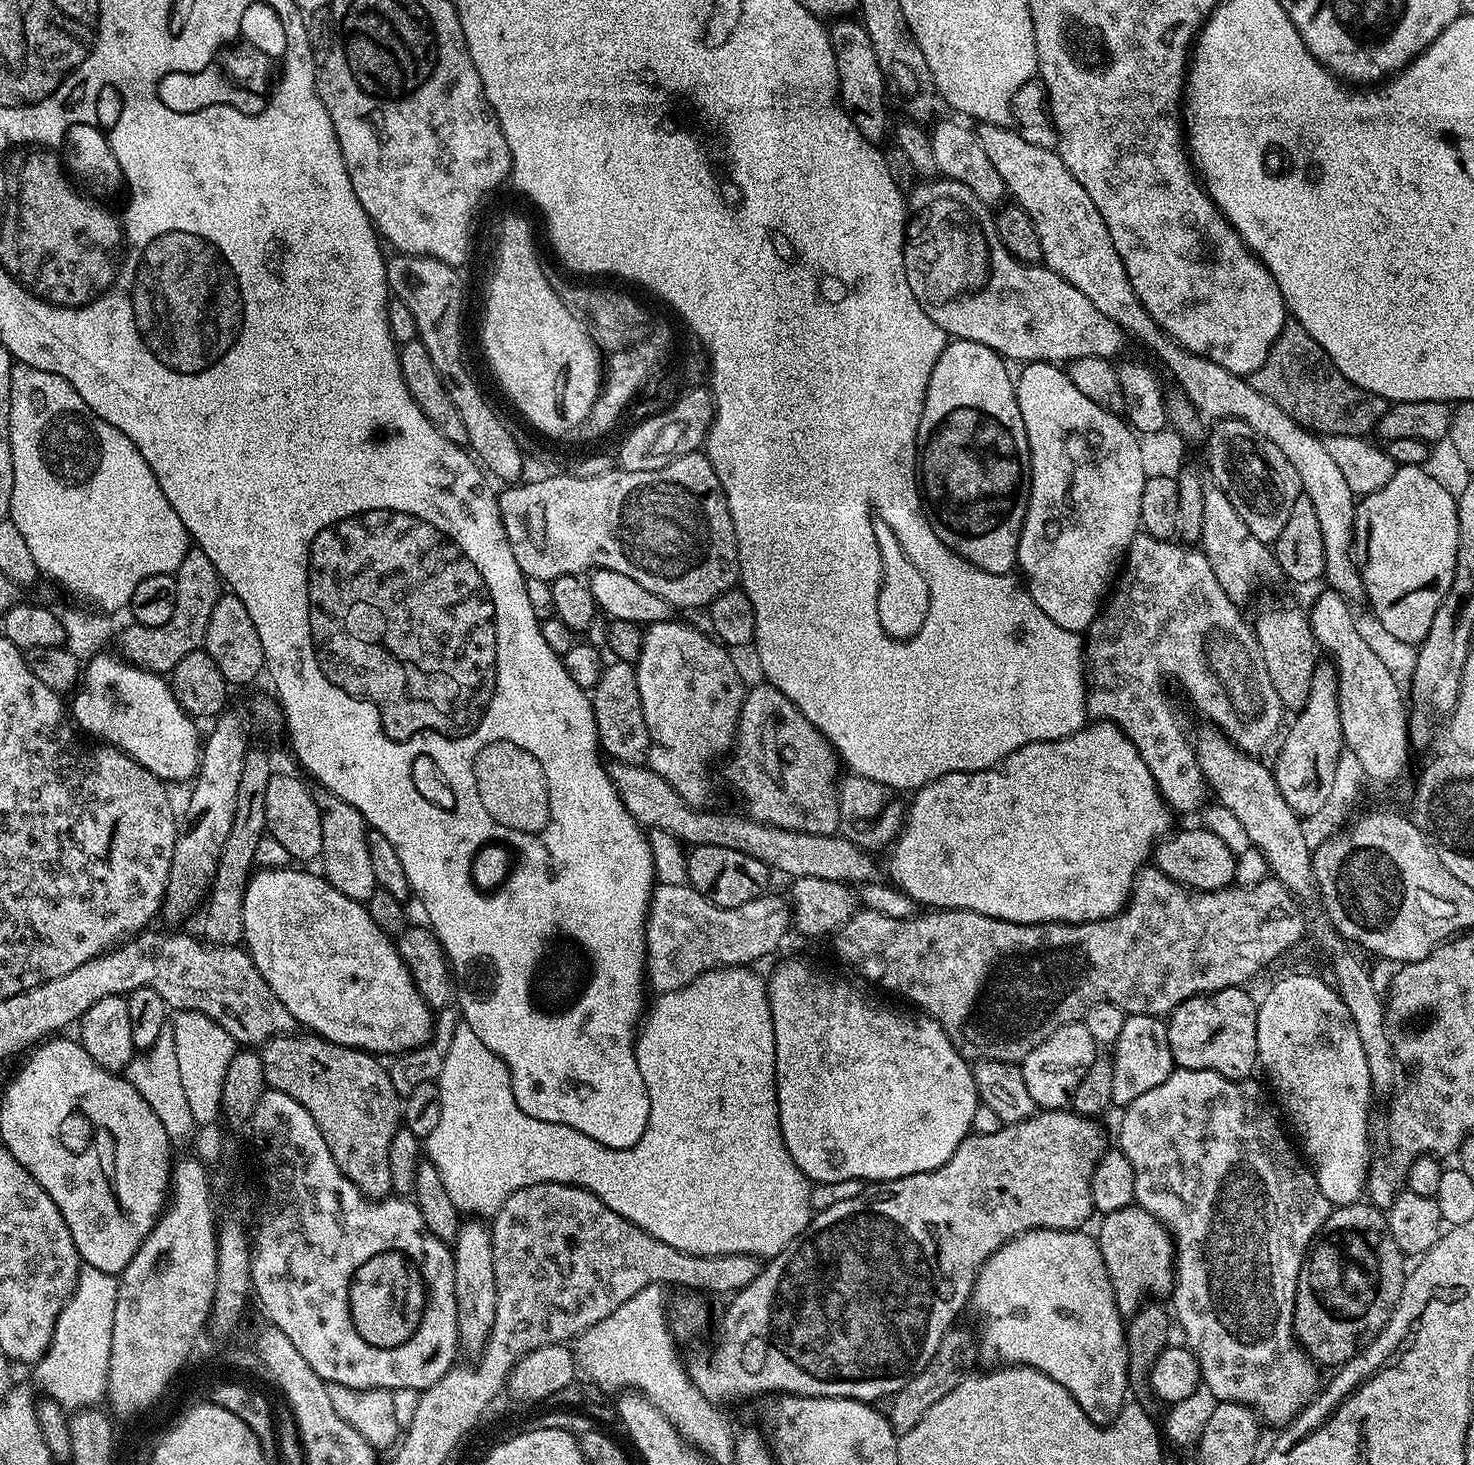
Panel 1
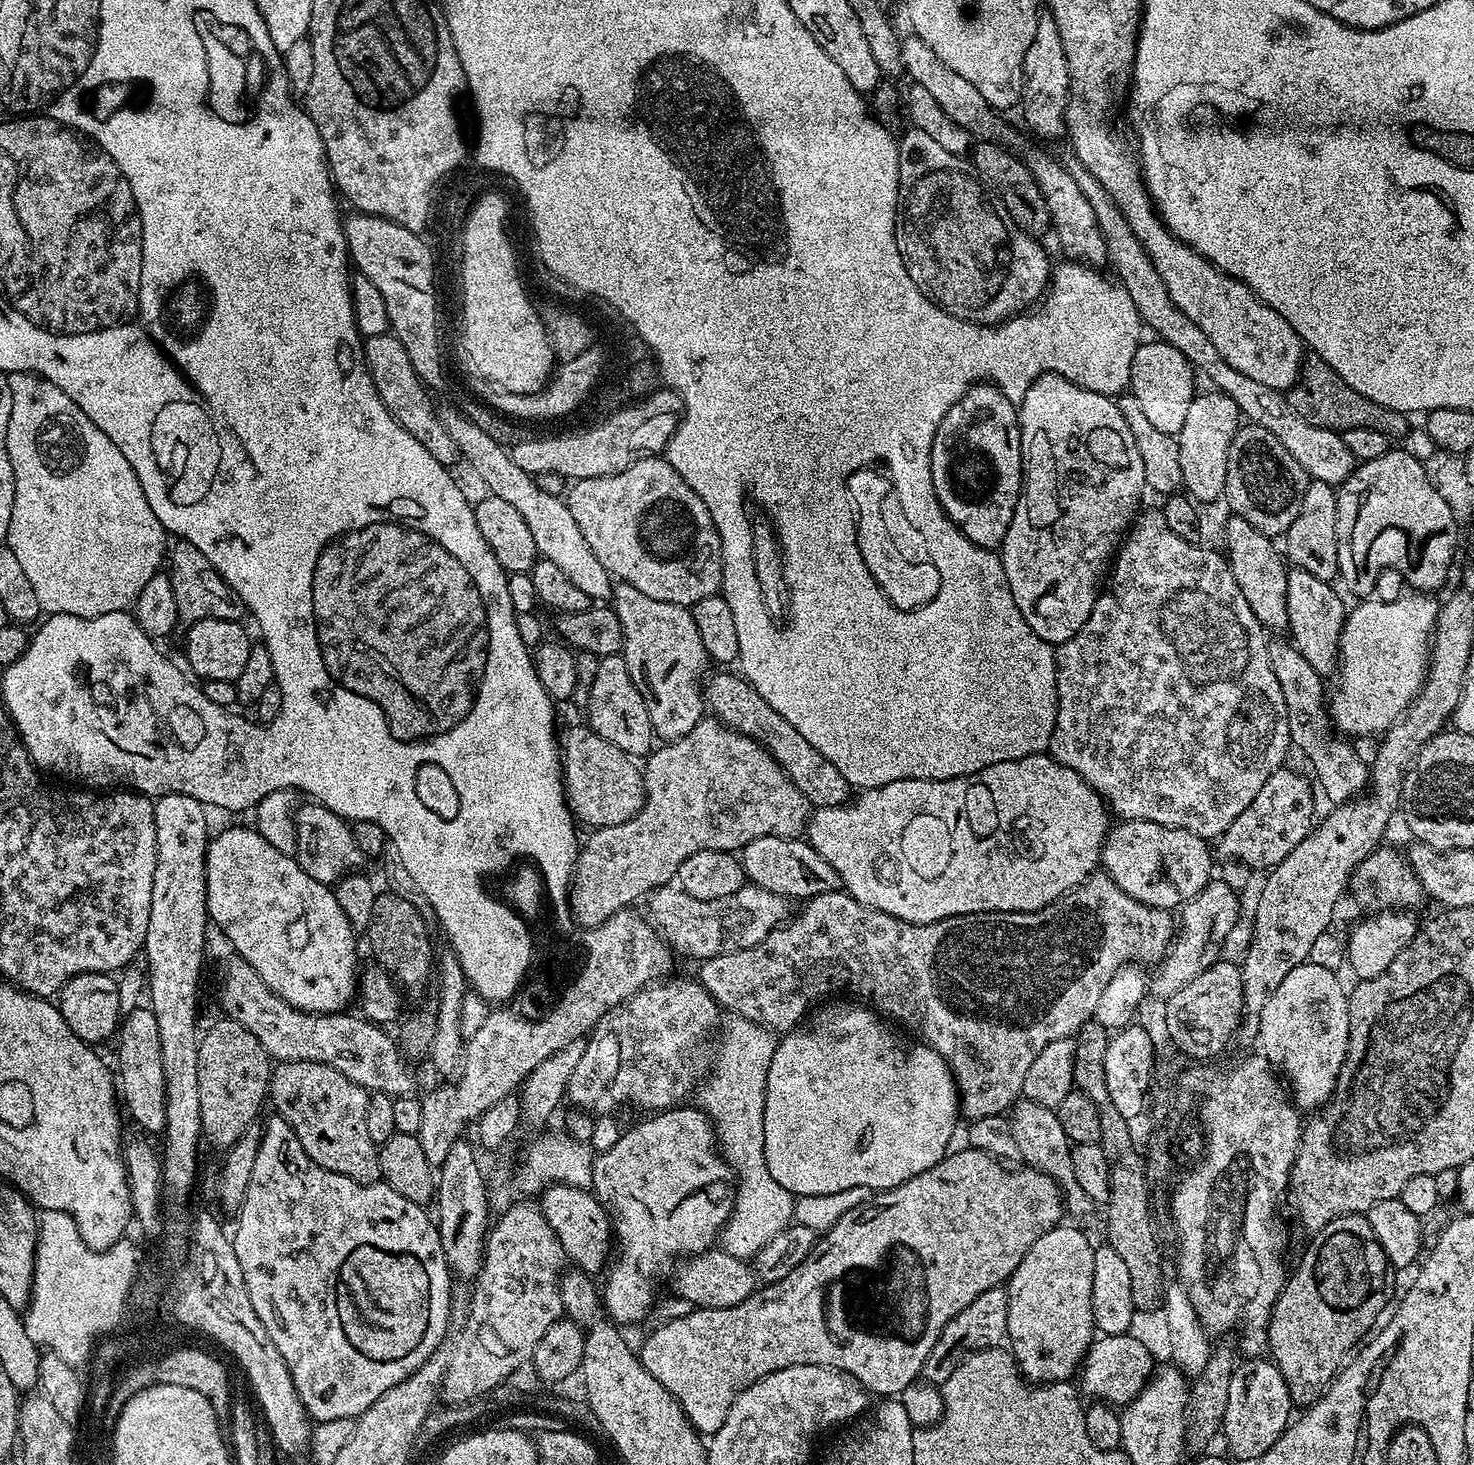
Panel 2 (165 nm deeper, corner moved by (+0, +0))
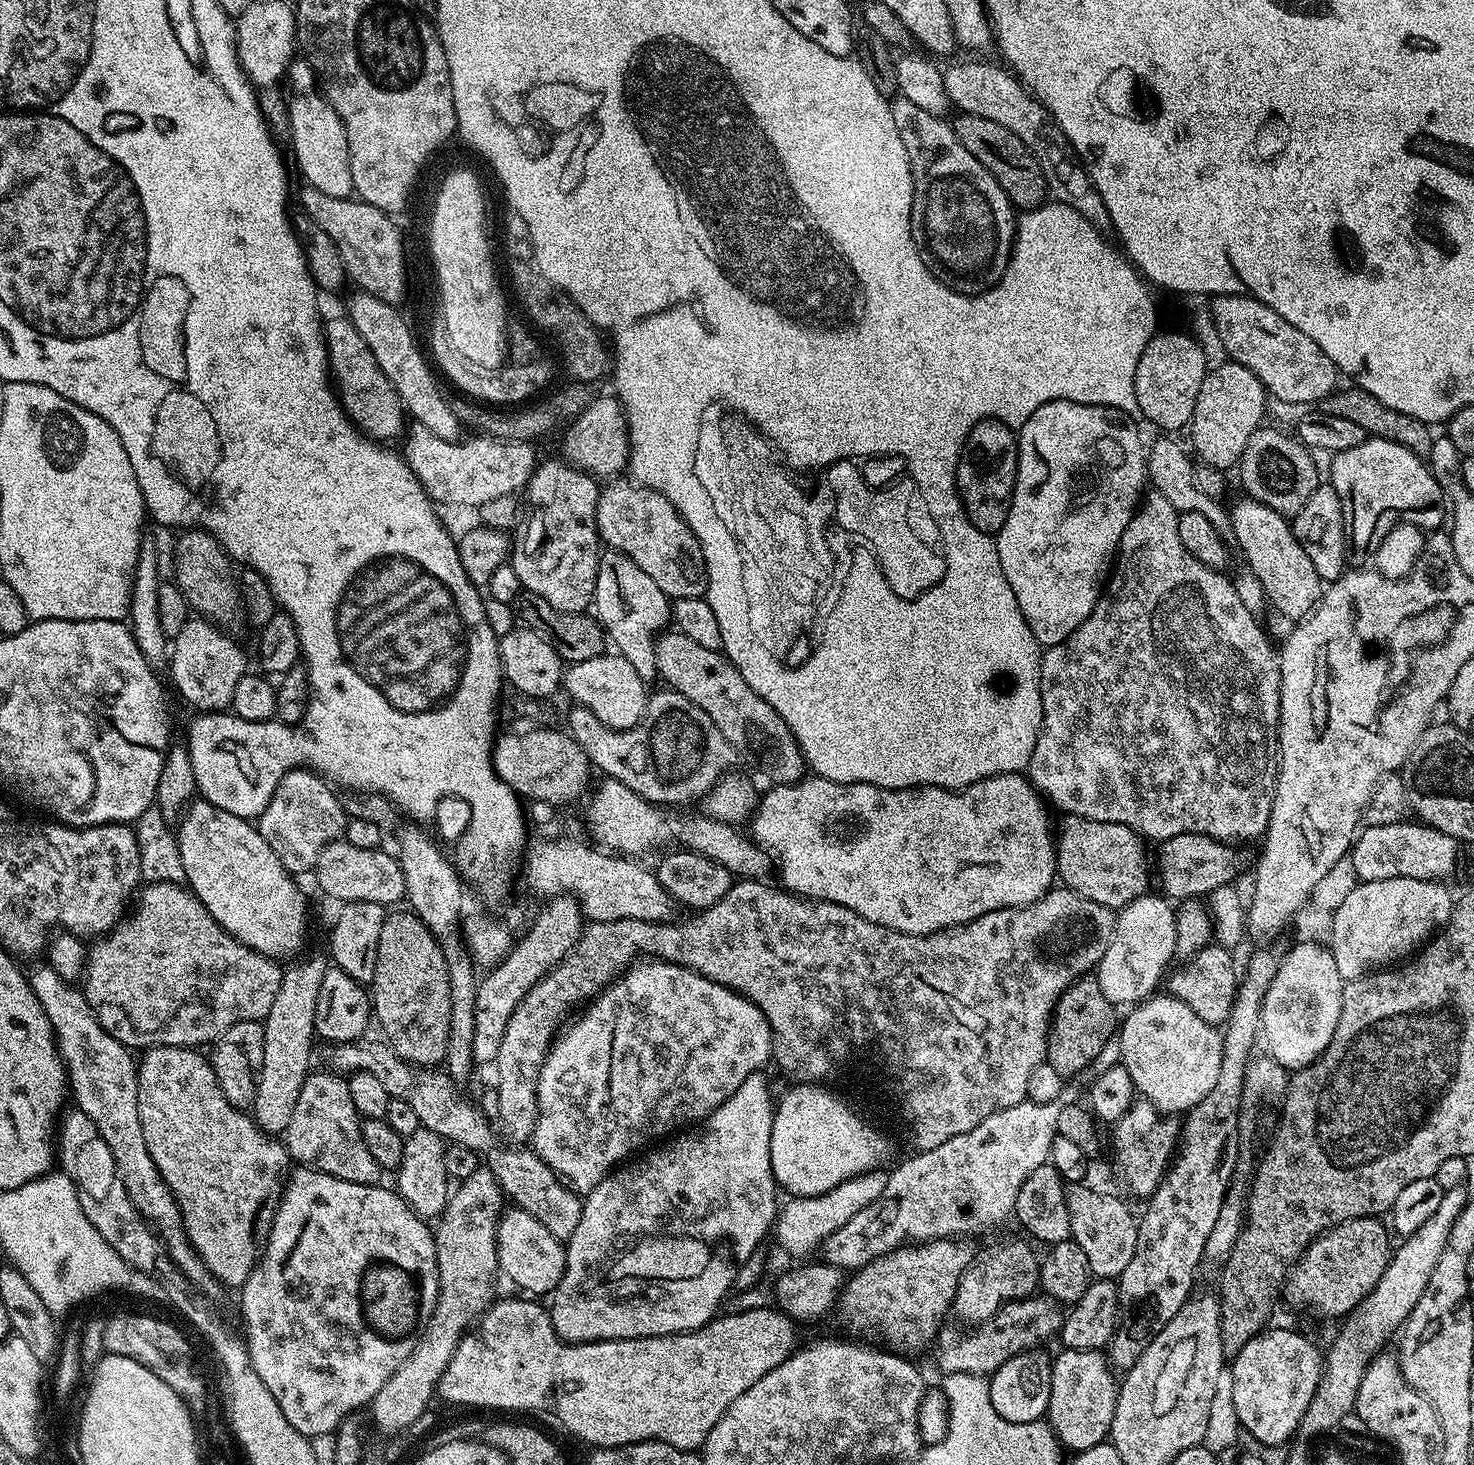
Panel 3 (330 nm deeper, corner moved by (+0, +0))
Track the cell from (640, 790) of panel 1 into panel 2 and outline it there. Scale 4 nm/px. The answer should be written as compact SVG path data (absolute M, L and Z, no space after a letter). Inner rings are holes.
M583 723L576 724L559 733L560 766L564 774L564 795L572 815L581 825L589 824L589 829L618 826L618 822L626 822L638 814L644 804L644 774L638 767L637 761L630 758L618 746L610 746L606 738L602 738L594 729Z

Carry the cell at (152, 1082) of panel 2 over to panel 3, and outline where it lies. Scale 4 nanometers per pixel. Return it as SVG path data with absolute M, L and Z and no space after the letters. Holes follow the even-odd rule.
M158 1046L147 1049L141 1055L144 1057L139 1057L136 1070L138 1122L142 1122L146 1150L150 1150L158 1174L162 1174L176 1200L192 1249L200 1255L213 1280L223 1287L225 1284L239 1290L259 1264L264 1245L268 1243L290 1172L290 1157L288 1149L275 1135L266 1134L247 1111L227 1100L209 1057L202 1053L195 1048Z

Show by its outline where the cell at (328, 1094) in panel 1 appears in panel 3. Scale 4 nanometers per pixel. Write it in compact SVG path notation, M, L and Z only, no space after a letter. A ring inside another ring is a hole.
M332 1070L316 1071L309 1071L302 1094L298 1094L298 1103L294 1105L290 1126L286 1126L282 1134L289 1157L297 1165L314 1167L339 1180L380 1184L382 1169L378 1162L374 1162L374 1154L370 1154L362 1138L362 1117L356 1113L354 1101L350 1099L347 1079Z

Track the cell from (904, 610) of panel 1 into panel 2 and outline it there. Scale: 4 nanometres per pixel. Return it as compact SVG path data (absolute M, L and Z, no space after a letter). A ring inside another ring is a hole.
M867 468L852 473L850 476L850 489L855 492L857 503L860 505L861 521L858 526L856 541L862 551L863 561L871 572L871 576L879 584L879 588L887 596L887 600L900 610L909 612L912 609L920 609L928 605L937 596L941 588L938 584L938 574L929 566L917 565L906 562L905 557L898 554L894 544L888 538L888 532L884 528L884 522L880 518L880 500L886 494L886 482L878 476L872 475Z

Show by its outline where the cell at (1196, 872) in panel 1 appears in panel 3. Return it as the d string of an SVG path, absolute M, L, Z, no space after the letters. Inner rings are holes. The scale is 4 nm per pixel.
M1065 815L1063 819L1061 824L1059 821L1058 831L1054 836L1056 842L1056 874L1063 887L1113 910L1125 908L1130 902L1134 902L1139 896L1143 896L1149 891L1150 852L1144 849L1145 841L1139 832L1114 822L1094 822L1081 816Z

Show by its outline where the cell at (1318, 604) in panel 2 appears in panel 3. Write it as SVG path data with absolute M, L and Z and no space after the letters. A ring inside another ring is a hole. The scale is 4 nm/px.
M1243 498L1236 505L1231 505L1232 529L1236 535L1235 547L1240 547L1244 555L1243 563L1252 571L1254 578L1262 582L1262 590L1267 603L1272 604L1292 622L1299 621L1316 607L1322 595L1322 581L1318 570L1314 570L1306 550L1298 546L1294 538L1292 525L1270 506L1251 498Z

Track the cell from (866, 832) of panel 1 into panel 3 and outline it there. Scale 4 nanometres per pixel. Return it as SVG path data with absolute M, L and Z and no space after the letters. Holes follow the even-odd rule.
M665 630L656 637L654 658L659 679L664 679L671 691L684 695L694 705L700 706L737 753L748 751L764 767L773 785L797 784L805 779L804 755L792 731L786 722L782 722L778 710L766 702L766 698L750 690L746 678L738 674L723 651L705 650L694 642L694 638L686 638L686 634L678 630Z

